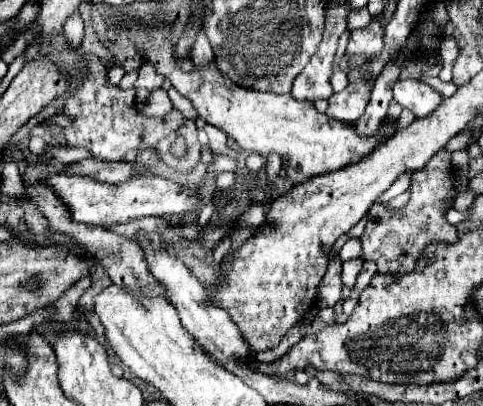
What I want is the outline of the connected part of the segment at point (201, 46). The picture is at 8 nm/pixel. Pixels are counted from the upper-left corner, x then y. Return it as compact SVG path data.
M203 30L199 32L199 38L195 40L195 48L191 50L191 60L199 70L205 68L207 64L211 64L211 60L213 60L213 50L211 50L211 44L209 44L207 36L203 34Z

